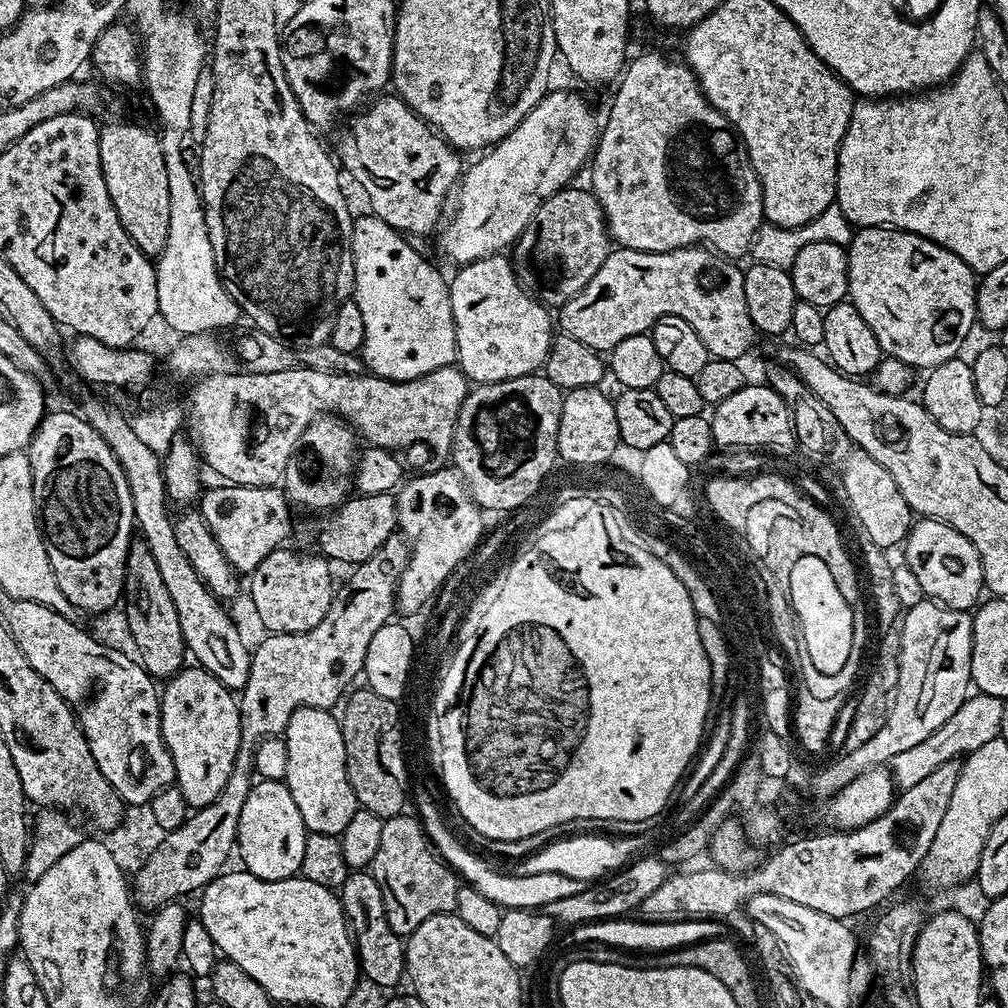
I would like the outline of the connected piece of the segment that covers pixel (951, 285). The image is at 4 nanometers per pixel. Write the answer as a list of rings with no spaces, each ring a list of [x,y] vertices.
[[[881,226],[862,228],[853,235],[848,253],[847,299],[866,318],[866,326],[874,330],[880,351],[885,357],[901,360],[913,370],[931,370],[942,362],[955,360],[961,355],[960,347],[972,332],[976,319],[977,273],[962,258],[950,250],[938,246],[932,240],[922,238],[901,228]]]

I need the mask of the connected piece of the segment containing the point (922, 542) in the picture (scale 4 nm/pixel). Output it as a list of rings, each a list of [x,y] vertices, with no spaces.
[[[917,519],[904,540],[902,551],[903,563],[914,570],[925,597],[959,612],[968,612],[977,607],[981,599],[980,591],[983,593],[986,588],[984,567],[978,550],[962,534],[958,534],[958,530],[941,520]]]

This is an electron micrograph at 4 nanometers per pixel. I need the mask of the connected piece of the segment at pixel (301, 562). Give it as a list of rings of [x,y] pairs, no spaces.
[[[281,546],[251,572],[252,604],[269,633],[305,632],[326,618],[326,610],[332,605],[334,583],[329,561],[323,555],[315,555],[291,552],[288,546]]]

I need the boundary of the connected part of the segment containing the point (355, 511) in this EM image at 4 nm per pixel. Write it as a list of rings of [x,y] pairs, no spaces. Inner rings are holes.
[[[392,492],[356,494],[345,500],[328,518],[320,528],[319,551],[329,561],[341,560],[347,566],[355,566],[381,551],[385,547],[383,544],[391,538],[392,531],[397,531],[396,497]]]

